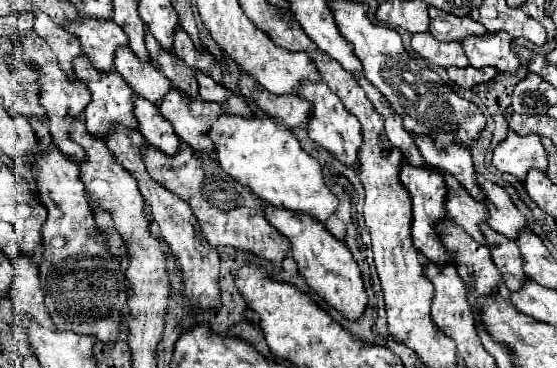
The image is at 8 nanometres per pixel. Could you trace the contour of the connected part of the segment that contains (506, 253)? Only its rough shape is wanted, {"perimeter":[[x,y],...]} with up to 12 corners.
{"perimeter":[[479,230],[487,240],[495,266],[511,292],[521,286],[525,272],[513,240],[489,230]]}

